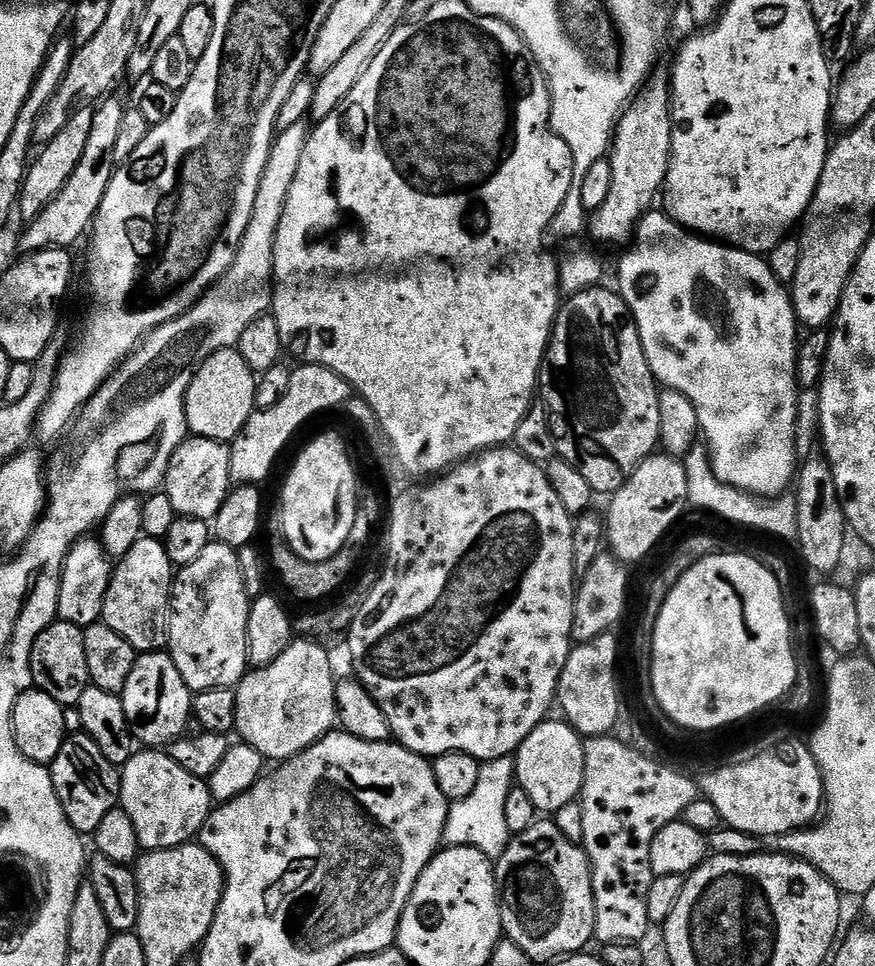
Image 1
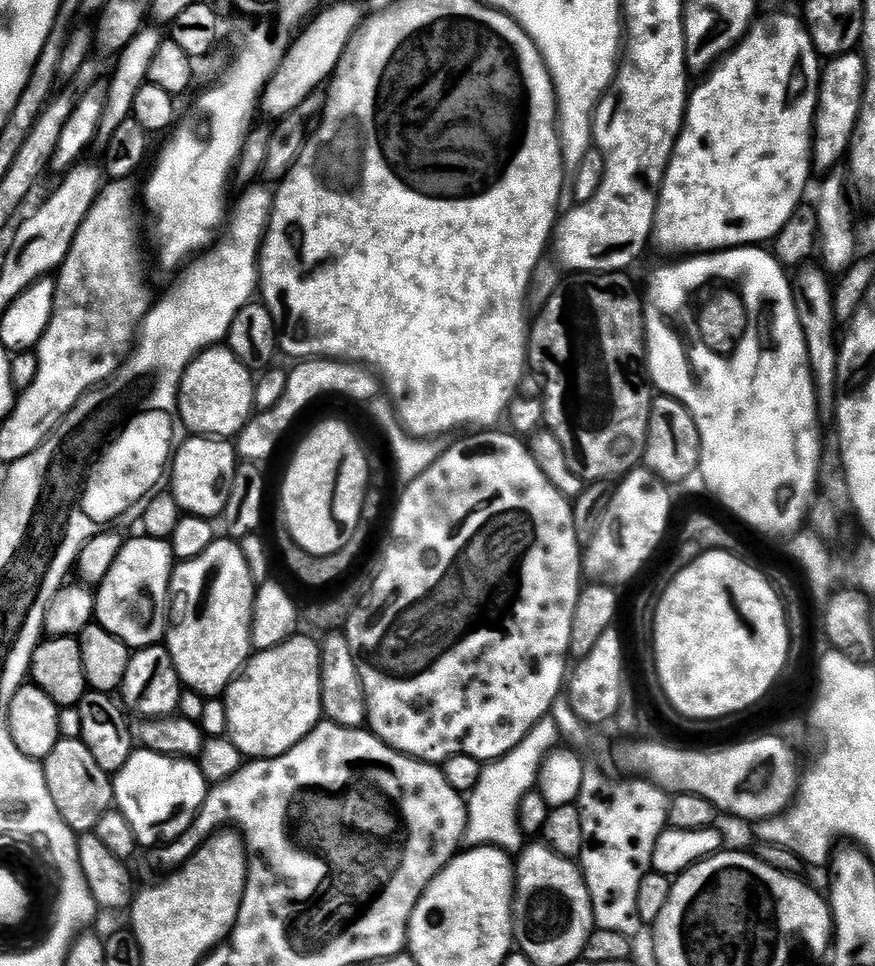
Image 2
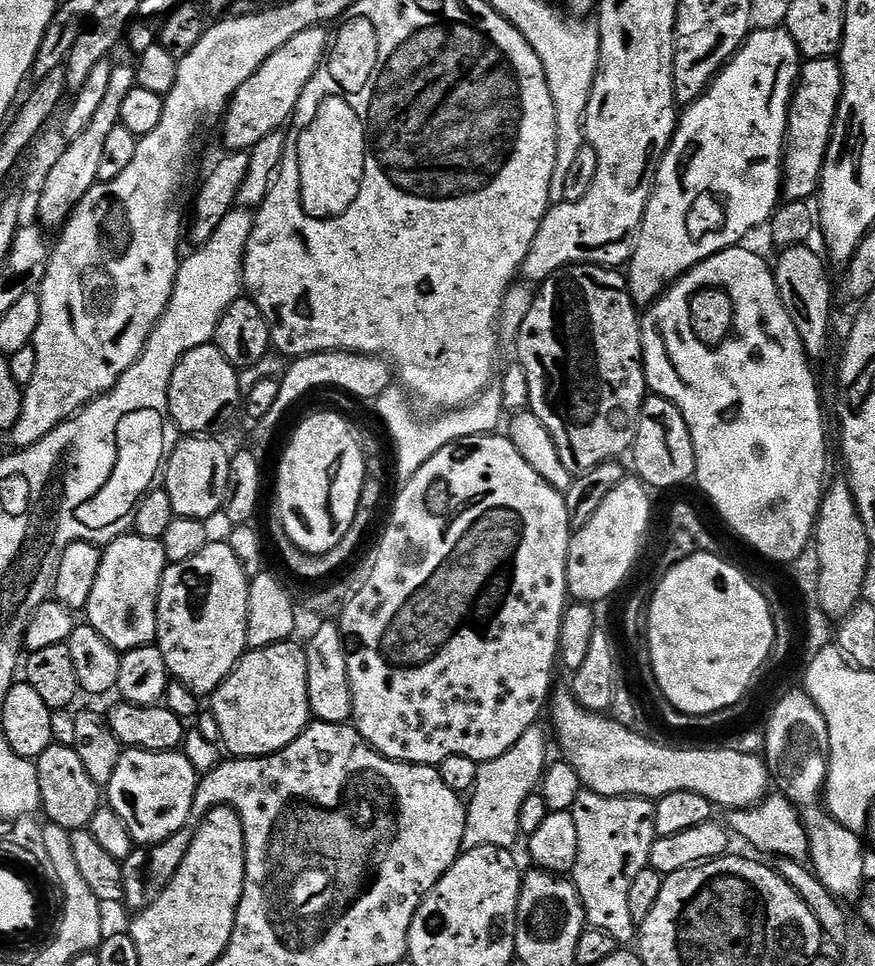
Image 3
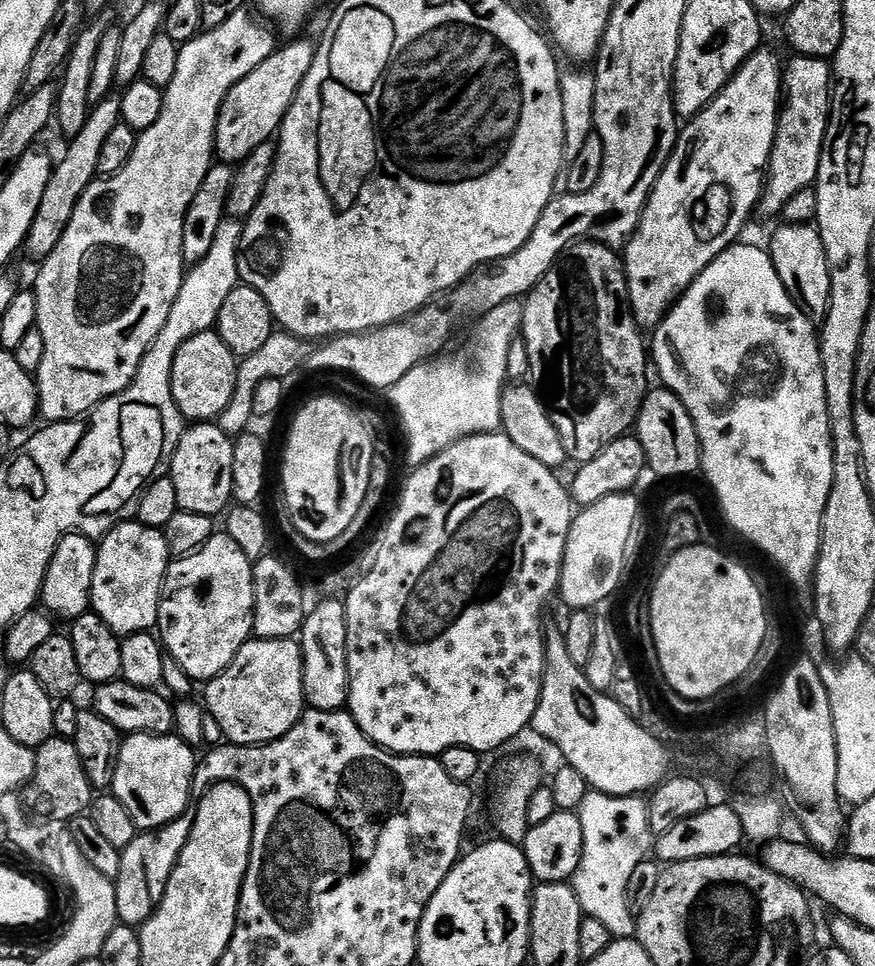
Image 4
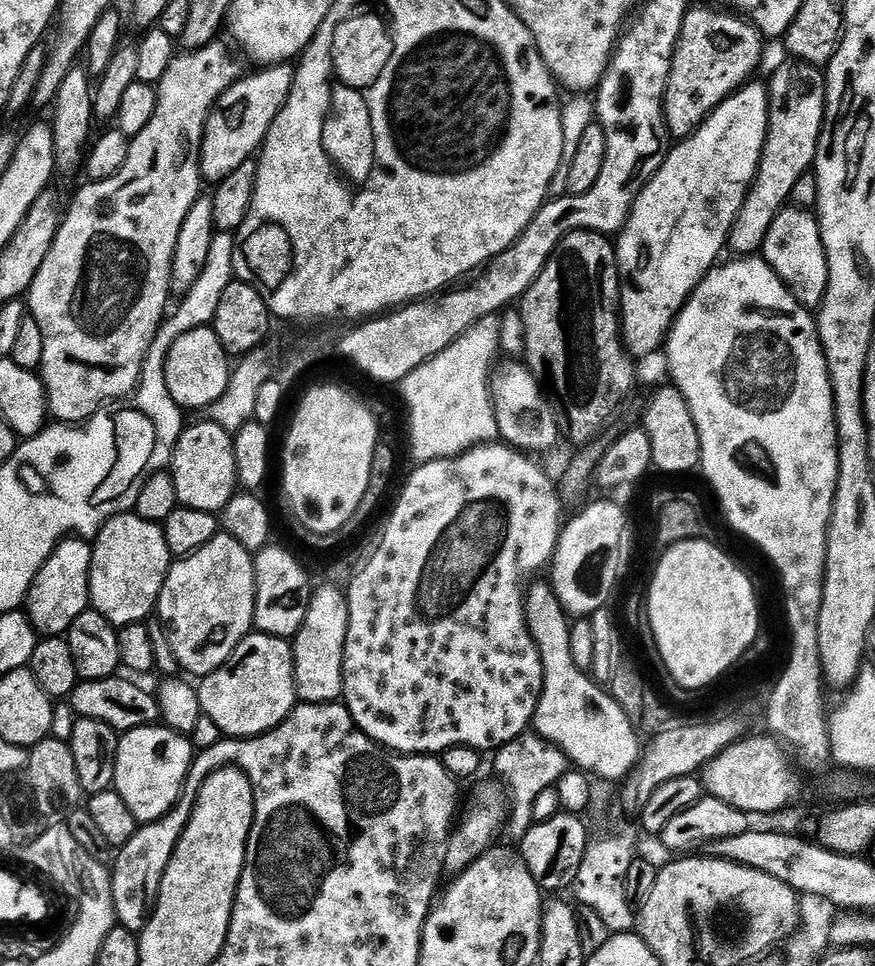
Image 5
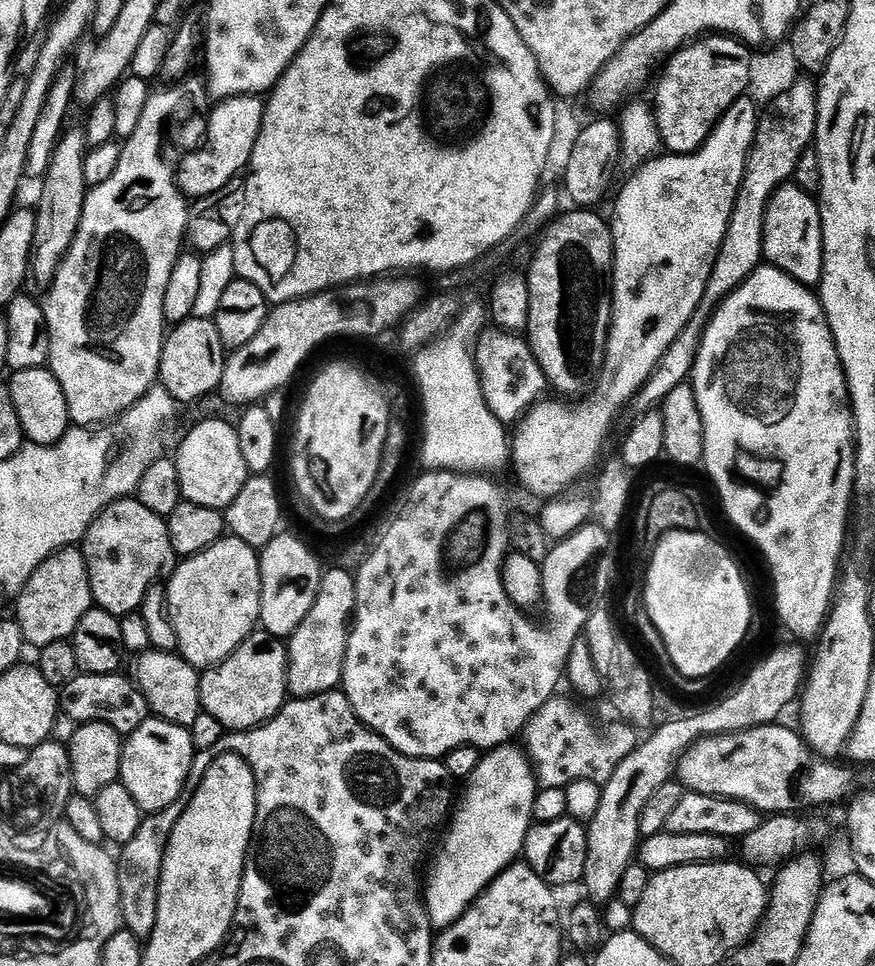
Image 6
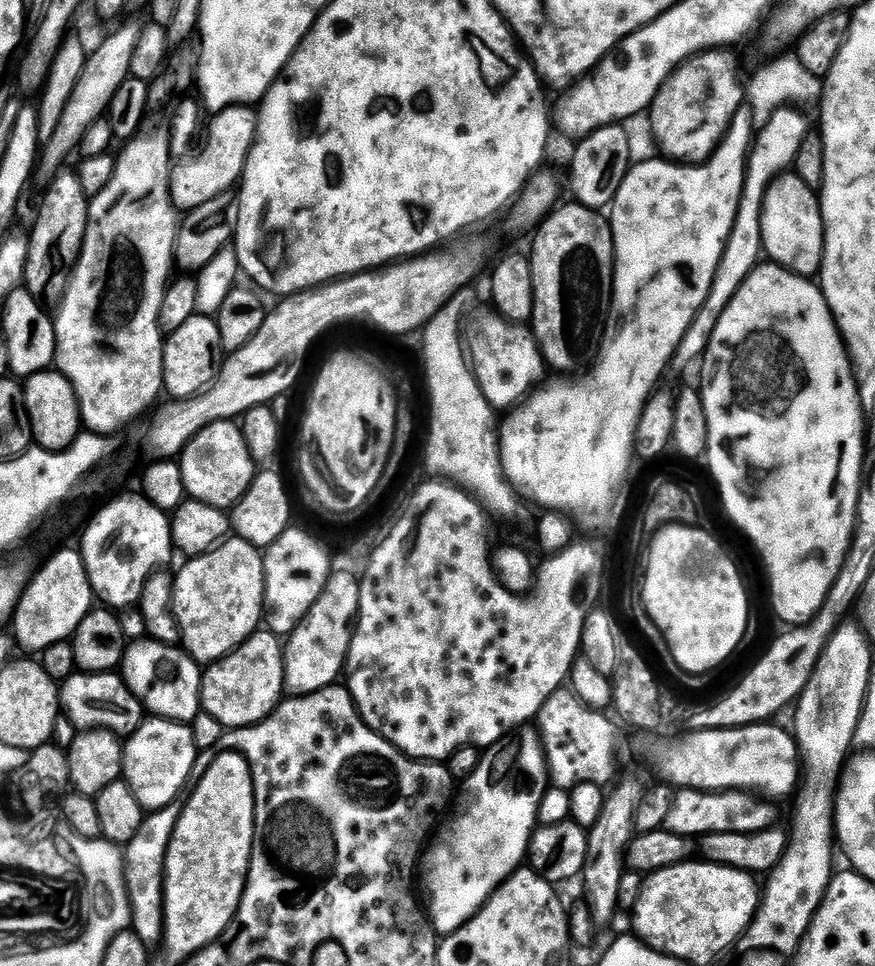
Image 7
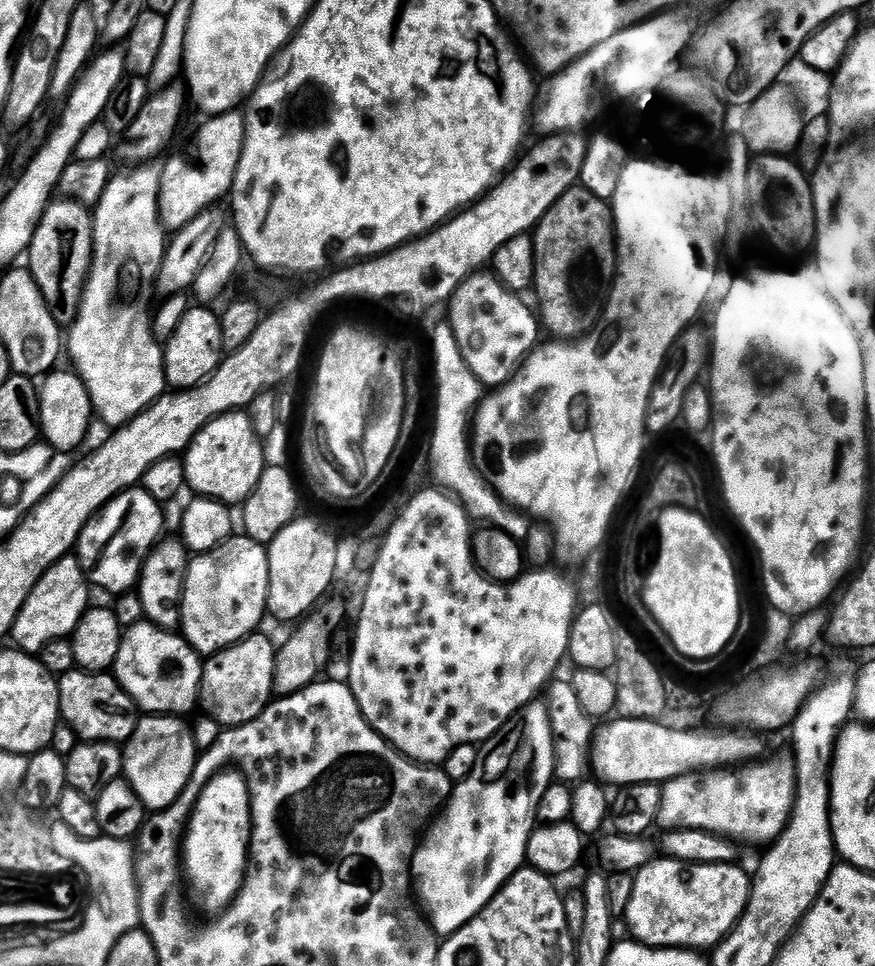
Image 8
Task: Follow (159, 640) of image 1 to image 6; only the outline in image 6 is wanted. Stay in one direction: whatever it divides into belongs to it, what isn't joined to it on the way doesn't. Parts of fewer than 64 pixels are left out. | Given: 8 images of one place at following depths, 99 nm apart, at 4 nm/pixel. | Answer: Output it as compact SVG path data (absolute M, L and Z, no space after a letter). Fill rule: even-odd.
M135 498L117 500L110 514L100 513L102 526L91 534L92 540L82 541L82 551L95 607L121 618L133 615L141 607L152 585L155 585L169 570L175 569L178 563L176 551L170 542L167 519L154 514L154 510L145 510L144 516L140 516L141 507L142 502ZM142 520L144 520L144 552L134 552L134 548L138 548L140 544L138 540L128 542L130 548L128 552L112 552L122 548L122 544L126 544L124 540L126 528L132 524L138 526ZM142 554L144 554L144 562L140 562ZM158 558L160 558L160 566L156 564Z

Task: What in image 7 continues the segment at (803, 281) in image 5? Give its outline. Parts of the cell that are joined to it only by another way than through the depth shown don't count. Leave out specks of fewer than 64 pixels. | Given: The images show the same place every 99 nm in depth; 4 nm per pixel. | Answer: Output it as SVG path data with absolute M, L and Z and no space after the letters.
M787 170L781 172L779 176L773 177L766 191L764 191L764 201L762 202L762 214L760 215L760 225L762 226L762 252L771 263L779 264L787 272L793 272L795 276L815 277L819 273L822 262L824 261L824 219L820 209L820 198L815 187L811 188L800 176L795 176L795 171Z

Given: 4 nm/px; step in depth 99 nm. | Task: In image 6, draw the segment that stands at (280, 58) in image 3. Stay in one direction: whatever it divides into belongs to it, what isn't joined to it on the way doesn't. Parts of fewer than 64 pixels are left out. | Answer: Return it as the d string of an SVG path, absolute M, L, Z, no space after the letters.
M259 95L229 96L221 99L208 120L208 141L178 164L180 191L188 198L223 192L240 171L252 163L252 151L264 125L265 101Z

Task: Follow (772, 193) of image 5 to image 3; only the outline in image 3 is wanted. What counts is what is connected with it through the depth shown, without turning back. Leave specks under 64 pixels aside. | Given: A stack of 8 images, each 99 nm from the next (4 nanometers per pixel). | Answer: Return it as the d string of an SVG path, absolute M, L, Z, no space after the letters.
M839 59L808 60L801 67L800 79L792 98L788 114L786 141L786 180L792 184L805 184L812 190L820 183L828 144L832 141L832 128L836 125L836 112L840 109L840 95L844 92L844 69Z

